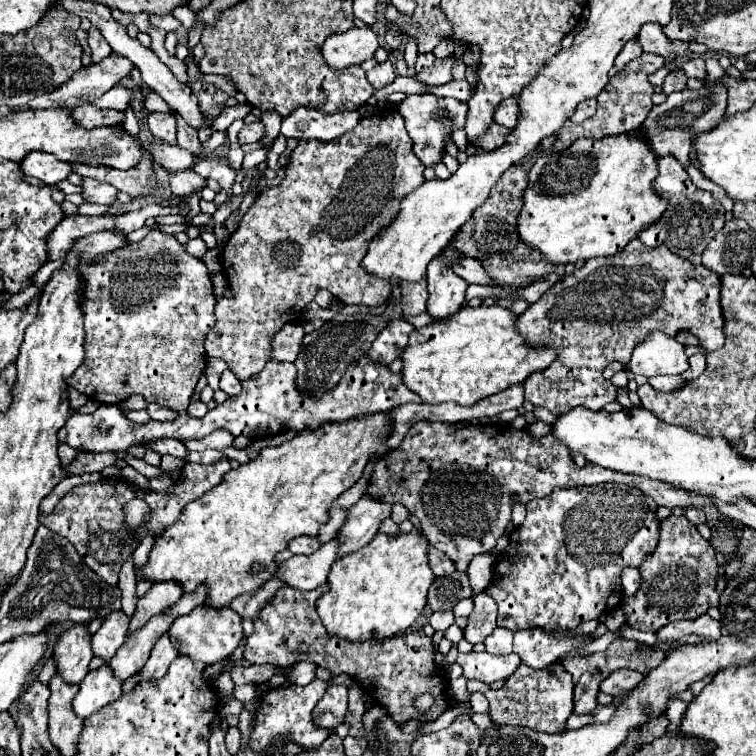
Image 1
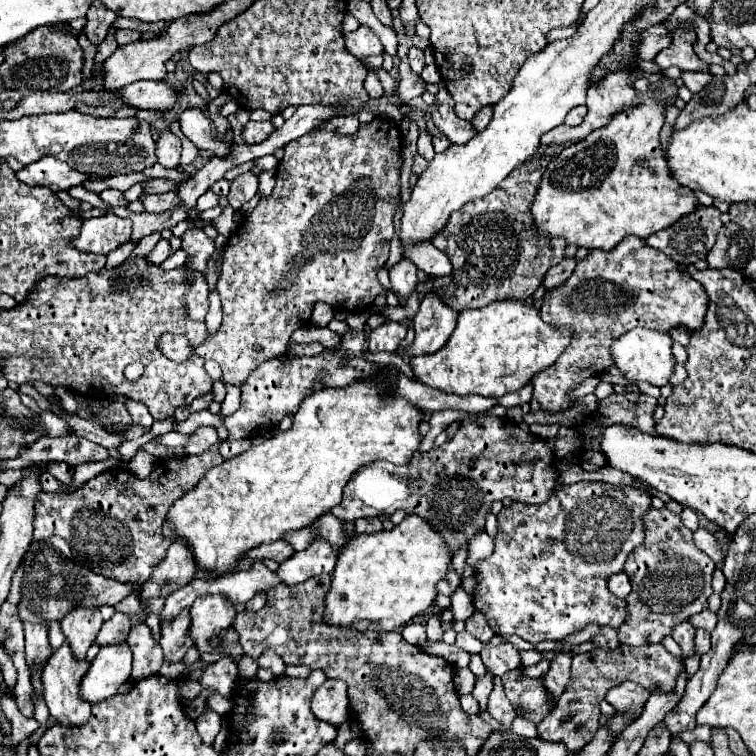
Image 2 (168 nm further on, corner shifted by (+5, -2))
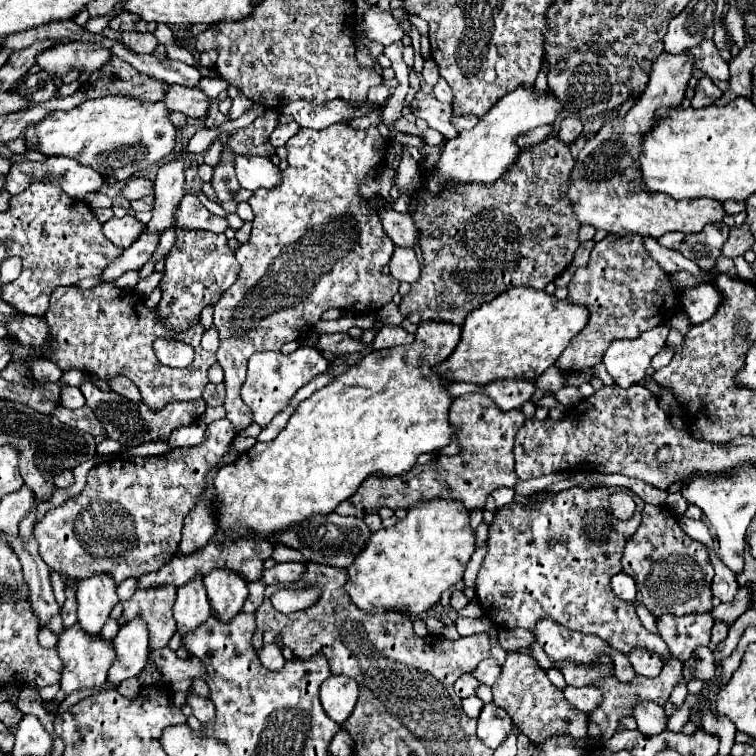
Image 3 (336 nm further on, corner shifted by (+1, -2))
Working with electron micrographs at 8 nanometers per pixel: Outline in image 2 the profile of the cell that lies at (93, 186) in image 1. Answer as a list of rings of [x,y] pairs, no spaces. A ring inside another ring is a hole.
[[[102,190],[98,196],[100,196],[100,200],[106,202],[108,206],[126,206],[120,190]]]

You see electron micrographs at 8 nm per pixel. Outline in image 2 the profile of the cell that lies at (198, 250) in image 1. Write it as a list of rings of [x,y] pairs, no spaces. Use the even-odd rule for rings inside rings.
[[[180,248],[173,255],[169,256],[162,264],[164,270],[171,270],[185,264],[187,253]]]

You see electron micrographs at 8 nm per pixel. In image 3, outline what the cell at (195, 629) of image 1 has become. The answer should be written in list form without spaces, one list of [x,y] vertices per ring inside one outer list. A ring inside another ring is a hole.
[[[214,568],[204,576],[204,586],[220,622],[230,622],[238,612],[242,612],[248,598],[246,580],[242,574],[228,568]]]

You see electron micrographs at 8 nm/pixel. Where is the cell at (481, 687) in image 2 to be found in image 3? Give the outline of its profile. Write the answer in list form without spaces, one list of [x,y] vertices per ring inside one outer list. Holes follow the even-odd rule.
[[[492,702],[482,708],[478,718],[478,738],[492,750],[496,750],[510,734],[512,718]]]

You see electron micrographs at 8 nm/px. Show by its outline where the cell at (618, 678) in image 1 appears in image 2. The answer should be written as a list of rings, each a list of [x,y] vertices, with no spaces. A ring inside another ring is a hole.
[[[622,682],[606,692],[606,702],[614,706],[614,710],[626,710],[626,706],[644,706],[650,692],[636,682]]]

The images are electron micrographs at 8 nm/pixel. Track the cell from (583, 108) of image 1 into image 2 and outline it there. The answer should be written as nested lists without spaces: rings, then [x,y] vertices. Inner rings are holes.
[[[578,106],[578,108],[570,110],[570,114],[566,116],[566,122],[564,122],[564,124],[568,124],[568,126],[578,126],[578,124],[584,120],[586,112],[588,112],[586,106]]]

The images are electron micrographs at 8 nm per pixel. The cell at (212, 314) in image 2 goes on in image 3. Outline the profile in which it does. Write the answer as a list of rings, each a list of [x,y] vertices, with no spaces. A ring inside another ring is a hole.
[[[212,326],[204,336],[202,336],[202,348],[204,350],[210,350],[210,352],[216,352],[218,350],[218,332],[216,332],[216,328]]]

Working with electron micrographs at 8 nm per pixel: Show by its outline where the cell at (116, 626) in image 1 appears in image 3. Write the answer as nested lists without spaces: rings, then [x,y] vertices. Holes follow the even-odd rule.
[[[174,584],[136,590],[130,600],[122,602],[126,620],[142,616],[148,622],[152,650],[166,648],[168,640],[176,632],[176,622],[172,618],[174,602],[176,602],[176,586]]]

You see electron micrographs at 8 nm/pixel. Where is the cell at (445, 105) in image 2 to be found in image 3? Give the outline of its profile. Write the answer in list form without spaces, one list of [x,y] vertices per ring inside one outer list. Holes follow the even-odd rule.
[[[422,90],[416,92],[414,100],[408,104],[410,112],[422,120],[428,122],[428,126],[436,132],[440,132],[444,138],[454,138],[458,132],[454,126],[450,126],[450,116],[452,116],[452,106],[436,100],[434,94],[426,94]]]

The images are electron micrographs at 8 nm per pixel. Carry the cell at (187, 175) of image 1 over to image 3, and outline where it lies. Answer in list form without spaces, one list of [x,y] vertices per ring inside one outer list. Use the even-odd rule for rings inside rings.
[[[130,178],[122,190],[122,196],[126,200],[138,200],[146,194],[152,194],[154,192],[154,186],[148,178]]]

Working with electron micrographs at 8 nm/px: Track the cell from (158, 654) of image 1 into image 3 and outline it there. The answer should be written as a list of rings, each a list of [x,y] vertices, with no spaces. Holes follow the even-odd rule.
[[[196,574],[190,582],[178,588],[178,598],[174,604],[174,620],[178,624],[178,634],[188,634],[198,628],[210,616],[210,604],[206,588],[202,584],[202,574]]]

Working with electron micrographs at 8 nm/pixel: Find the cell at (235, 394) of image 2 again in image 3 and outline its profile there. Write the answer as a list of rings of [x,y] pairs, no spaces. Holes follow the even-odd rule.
[[[226,418],[216,420],[208,426],[206,438],[200,446],[174,448],[166,456],[148,456],[146,464],[138,466],[130,460],[108,460],[104,464],[94,466],[86,476],[84,490],[68,500],[64,506],[50,508],[42,522],[34,528],[34,538],[40,544],[40,556],[50,566],[50,570],[60,572],[70,578],[88,578],[92,574],[108,572],[114,576],[116,584],[130,576],[142,576],[154,570],[160,570],[164,562],[174,558],[178,552],[176,546],[180,542],[180,530],[186,514],[192,510],[198,494],[204,488],[204,476],[210,472],[218,458],[226,454],[226,446],[234,438],[234,426]]]

